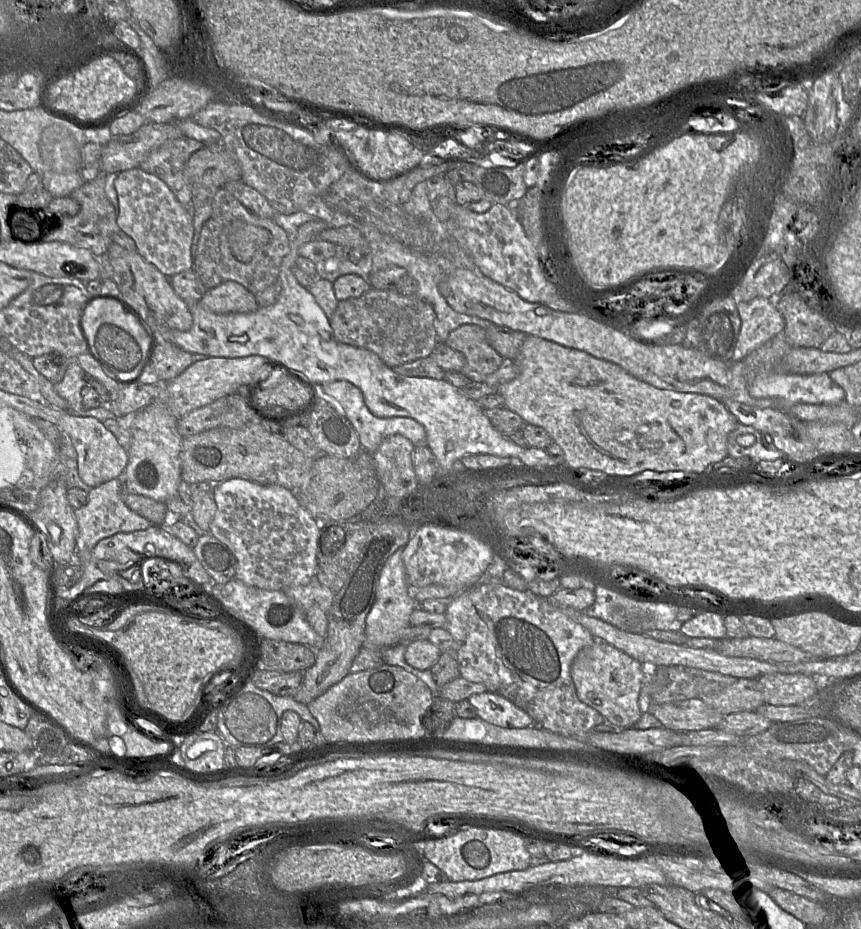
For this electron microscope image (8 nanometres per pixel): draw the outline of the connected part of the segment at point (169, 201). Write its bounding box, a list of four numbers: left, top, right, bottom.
[114,167,193,276]

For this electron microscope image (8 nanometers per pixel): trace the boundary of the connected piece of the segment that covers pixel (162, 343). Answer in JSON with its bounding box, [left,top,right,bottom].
[152,334,193,381]

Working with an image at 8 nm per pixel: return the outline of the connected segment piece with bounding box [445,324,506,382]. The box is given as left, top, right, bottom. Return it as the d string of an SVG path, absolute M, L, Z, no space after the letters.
M462 325L452 331L445 344L461 352L466 363L461 373L472 382L485 382L506 360L489 344L485 329L477 325Z

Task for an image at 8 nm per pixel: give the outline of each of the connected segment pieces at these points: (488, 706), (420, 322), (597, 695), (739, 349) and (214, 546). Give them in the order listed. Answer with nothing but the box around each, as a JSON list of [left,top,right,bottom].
[[468,692,534,728],[330,288,439,368],[570,640,643,729],[732,297,785,361],[193,533,236,584]]

